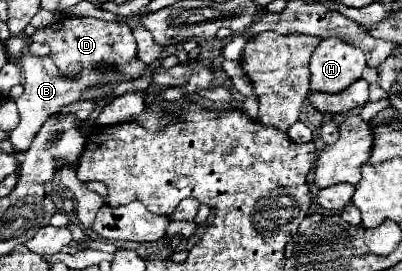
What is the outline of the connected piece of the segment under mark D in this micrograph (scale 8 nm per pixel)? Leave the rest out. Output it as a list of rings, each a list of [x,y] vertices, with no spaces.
[[[61,17],[53,25],[37,29],[28,38],[31,42],[46,43],[51,47],[49,57],[65,77],[79,77],[83,69],[115,67],[137,59],[137,43],[133,41],[131,27],[125,23],[111,23],[93,17]]]

